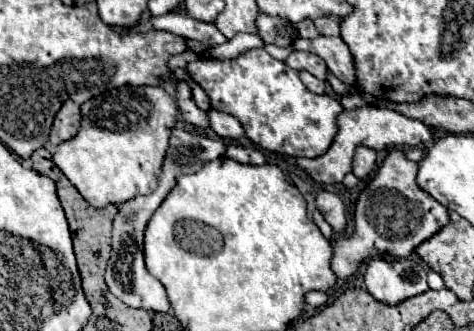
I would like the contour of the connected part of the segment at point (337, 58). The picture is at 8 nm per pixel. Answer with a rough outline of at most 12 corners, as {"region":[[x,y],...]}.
{"region":[[341,38],[295,40],[319,54],[345,84],[357,86],[355,58]]}

